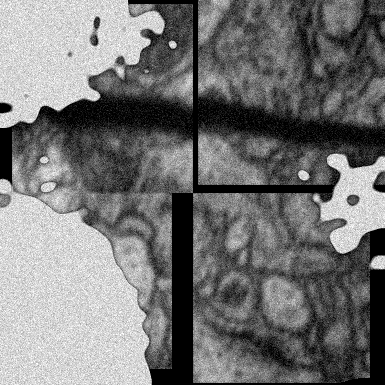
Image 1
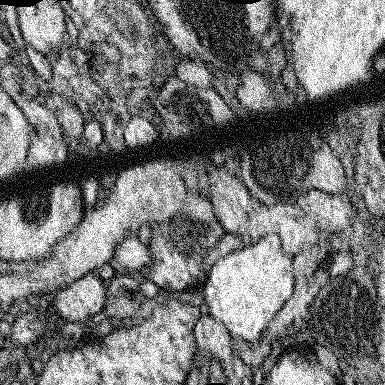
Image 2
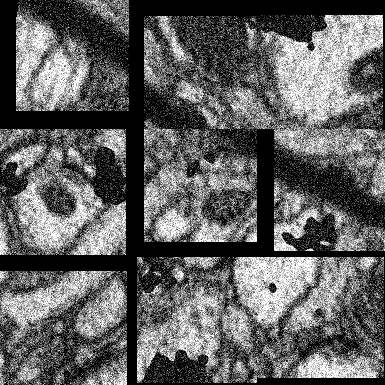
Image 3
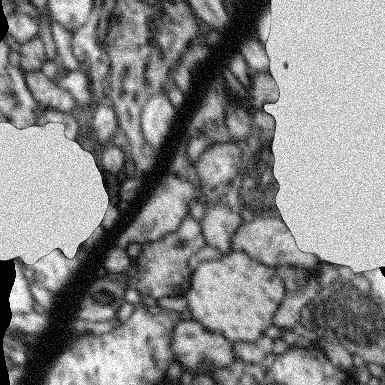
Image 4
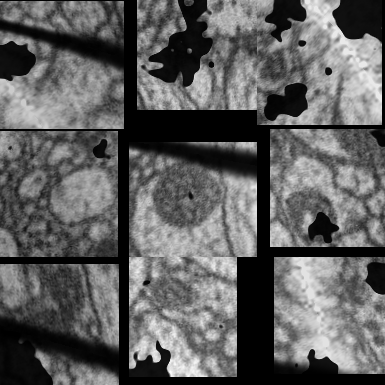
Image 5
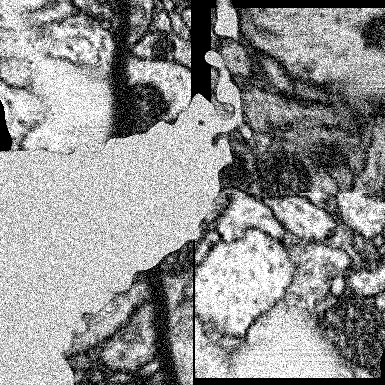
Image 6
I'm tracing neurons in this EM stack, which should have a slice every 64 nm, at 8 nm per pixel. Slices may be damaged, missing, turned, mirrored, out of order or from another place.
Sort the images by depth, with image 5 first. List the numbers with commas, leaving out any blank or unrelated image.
5, 1, 4, 2, 3, 6

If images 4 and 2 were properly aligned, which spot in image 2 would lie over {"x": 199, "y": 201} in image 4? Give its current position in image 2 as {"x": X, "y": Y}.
{"x": 212, "y": 177}

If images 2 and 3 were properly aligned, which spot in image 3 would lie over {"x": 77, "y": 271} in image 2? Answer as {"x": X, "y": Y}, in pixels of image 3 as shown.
{"x": 103, "y": 276}

